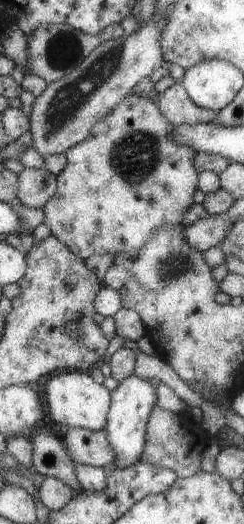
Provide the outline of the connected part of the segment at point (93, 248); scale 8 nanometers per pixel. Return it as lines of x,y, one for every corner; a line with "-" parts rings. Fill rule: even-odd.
129,93
109,114
106,114
101,120
98,120
87,136
77,145
70,146
64,153
66,154
66,163
63,170
56,174
55,194
42,206
44,219
42,223
50,230
50,234
63,241
73,252
83,261
91,255
102,254
126,254
129,257
135,256
139,249
154,236
154,232
159,227
172,227
182,225
182,220
187,215
186,210
193,205
191,194
195,192
195,182
197,182
197,170
194,167
194,156
196,152
187,145
176,143
169,132
174,127
159,110
158,105
147,97

